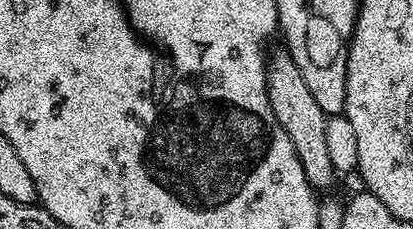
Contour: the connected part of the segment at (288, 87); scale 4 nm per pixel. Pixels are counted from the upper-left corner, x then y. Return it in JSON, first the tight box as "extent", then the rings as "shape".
{"extent":[267,48,337,191],"shape":[[[278,48],[277,54],[267,61],[267,99],[271,103],[271,111],[275,111],[275,119],[279,119],[279,127],[287,131],[287,139],[295,147],[295,155],[299,155],[299,163],[303,163],[303,173],[307,175],[307,183],[315,191],[329,189],[337,177],[337,169],[333,166],[333,149],[329,146],[330,118],[315,103],[307,82],[303,80],[303,71],[295,67],[295,59],[289,50]]]}

